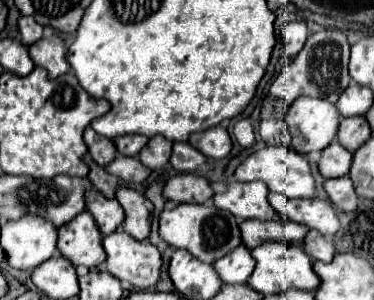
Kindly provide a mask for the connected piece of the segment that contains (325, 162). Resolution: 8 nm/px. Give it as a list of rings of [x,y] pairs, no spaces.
[[[333,140],[321,152],[319,172],[321,172],[323,178],[341,178],[341,176],[349,174],[351,160],[353,160],[353,154],[349,150],[345,150],[345,148],[341,148],[341,144],[337,140]]]

